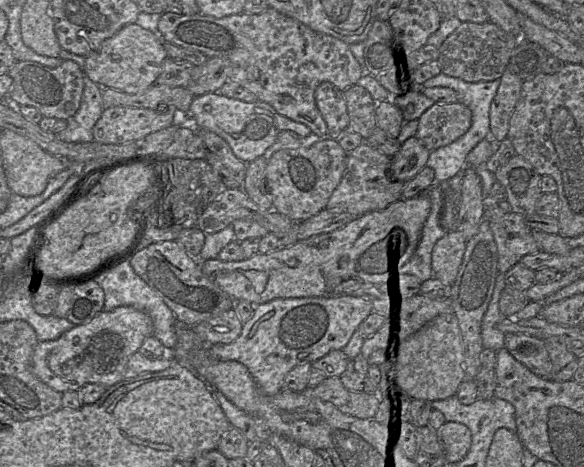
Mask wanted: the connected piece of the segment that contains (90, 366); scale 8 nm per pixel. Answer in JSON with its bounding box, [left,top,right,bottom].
[32,306,153,394]

